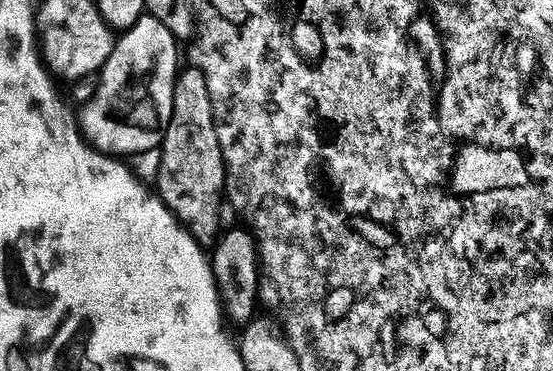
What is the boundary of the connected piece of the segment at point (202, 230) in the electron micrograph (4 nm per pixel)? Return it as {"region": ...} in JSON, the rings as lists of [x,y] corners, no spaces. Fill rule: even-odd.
{"region":[[[193,65],[187,68],[187,71],[186,68],[179,70],[178,78],[174,80],[172,117],[162,138],[156,194],[186,232],[198,242],[198,246],[210,249],[218,242],[223,226],[226,162],[222,160],[222,150],[216,137],[204,73]]]}

